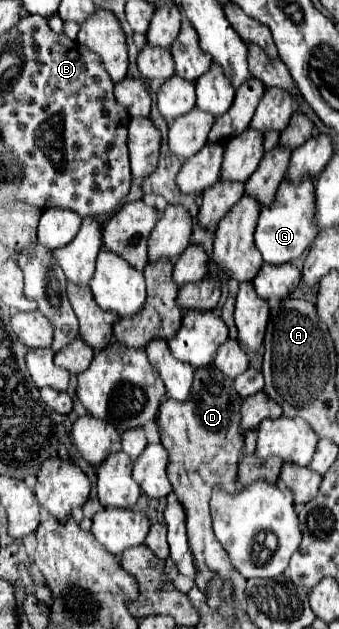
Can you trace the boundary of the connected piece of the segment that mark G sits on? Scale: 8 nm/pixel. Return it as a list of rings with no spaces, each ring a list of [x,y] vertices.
[[[283,179],[279,191],[275,193],[273,203],[261,207],[259,223],[255,229],[255,243],[265,263],[281,265],[295,261],[317,237],[317,227],[313,227],[313,211],[315,211],[313,187],[315,179],[301,179],[301,183],[289,183],[289,179]]]

